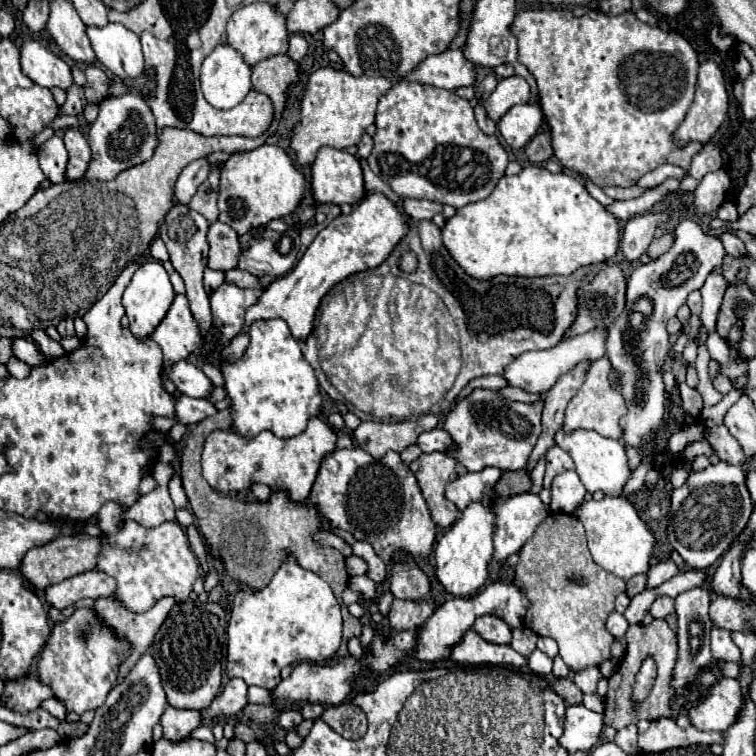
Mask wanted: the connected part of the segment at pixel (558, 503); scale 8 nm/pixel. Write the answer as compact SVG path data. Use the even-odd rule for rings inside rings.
M566 470L558 474L552 482L552 512L572 514L574 508L584 500L586 488L580 482L578 474L574 470Z

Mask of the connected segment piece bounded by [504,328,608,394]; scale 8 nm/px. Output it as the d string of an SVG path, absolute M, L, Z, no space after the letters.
M596 328L588 334L580 334L568 340L562 340L558 346L544 350L544 352L526 352L522 356L518 356L504 372L504 378L508 380L508 386L516 386L522 388L526 392L536 392L536 394L546 394L558 380L558 376L562 376L564 372L568 372L574 364L578 364L580 360L598 360L604 356L606 352L606 336L608 332L604 328Z

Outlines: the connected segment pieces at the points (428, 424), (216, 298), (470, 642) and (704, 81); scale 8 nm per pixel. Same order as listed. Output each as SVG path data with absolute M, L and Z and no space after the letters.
M424 414L418 420L404 420L404 422L378 422L378 420L368 420L362 422L352 438L358 442L362 450L372 454L376 460L382 458L388 450L400 452L406 446L416 444L416 438L426 432L436 428L440 422L438 414Z
M222 284L212 296L210 296L210 306L212 306L212 316L214 324L222 328L222 340L228 342L232 336L236 336L244 324L244 314L246 308L256 302L256 292L254 290L244 290L232 284Z
M468 630L464 634L464 642L458 642L450 650L450 660L452 662L464 662L464 664L510 664L510 666L522 666L526 664L526 658L520 656L510 644L492 644L476 630Z
M708 60L708 62L704 62L700 66L694 102L692 102L684 122L676 130L674 138L680 144L686 144L686 142L706 142L706 140L710 140L718 132L718 128L726 122L726 118L728 118L728 92L726 92L726 86L724 86L724 76L722 76L720 68L712 60Z

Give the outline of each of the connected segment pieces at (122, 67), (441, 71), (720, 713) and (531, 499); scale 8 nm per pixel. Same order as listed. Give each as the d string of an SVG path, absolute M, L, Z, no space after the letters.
M106 24L104 28L86 28L86 34L92 42L92 48L104 68L108 68L120 80L134 80L144 72L144 54L140 46L140 38L124 28L122 24Z
M456 48L446 50L444 54L428 56L414 72L406 76L406 80L456 90L460 86L474 86L476 70L468 66L468 58L464 58L464 54L460 54L460 48Z
M722 678L722 682L718 682L708 692L708 696L700 700L698 706L688 710L688 718L700 730L720 730L720 732L724 732L740 716L740 706L744 706L744 694L742 694L740 680L738 678Z
M522 492L500 500L496 508L494 558L506 560L510 554L518 552L548 514L550 508L538 494L532 492Z

